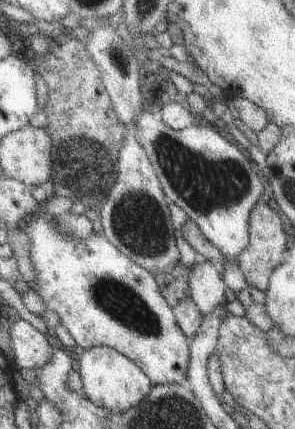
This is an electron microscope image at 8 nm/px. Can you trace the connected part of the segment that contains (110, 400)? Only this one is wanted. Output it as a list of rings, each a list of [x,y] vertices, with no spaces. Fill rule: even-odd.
[[[93,346],[85,348],[83,353],[76,357],[79,362],[79,374],[82,378],[82,388],[85,397],[93,404],[107,408],[111,412],[124,412],[145,399],[151,388],[151,382],[137,364],[133,364],[123,354],[115,352],[109,346]]]

